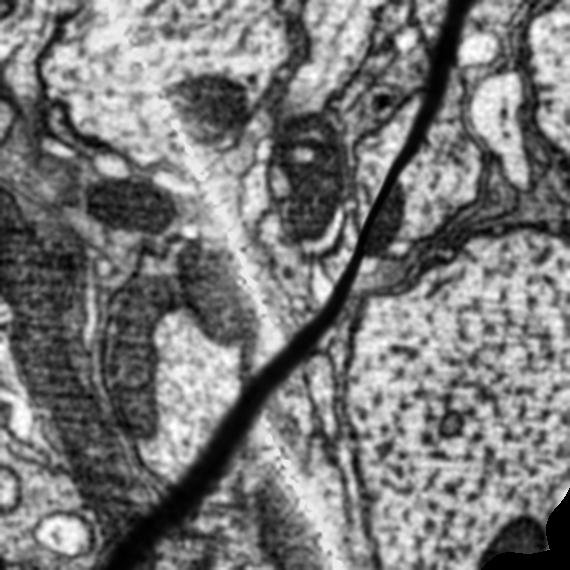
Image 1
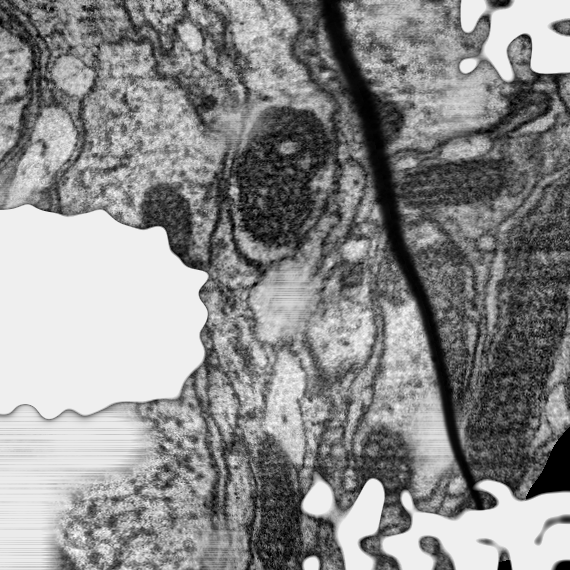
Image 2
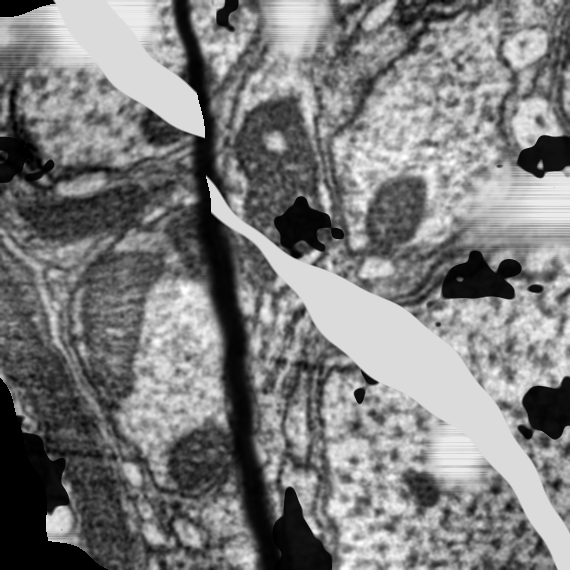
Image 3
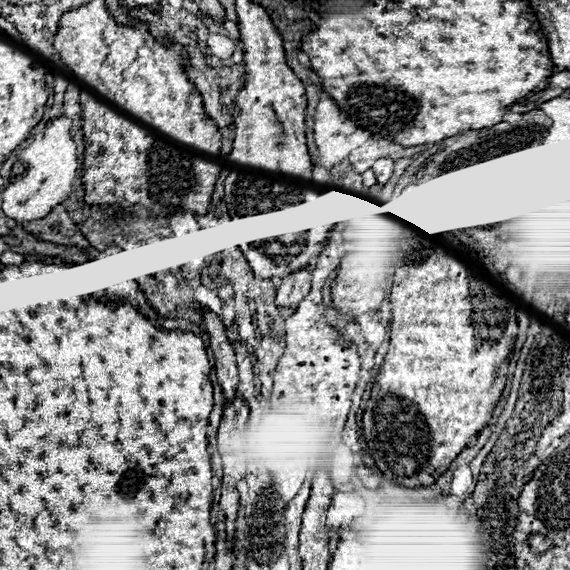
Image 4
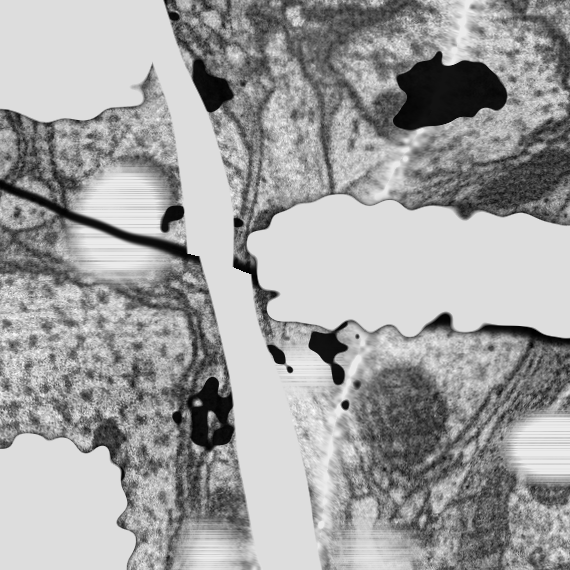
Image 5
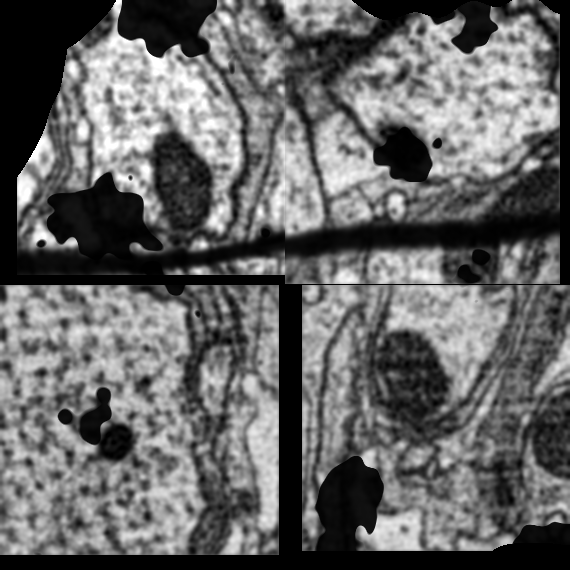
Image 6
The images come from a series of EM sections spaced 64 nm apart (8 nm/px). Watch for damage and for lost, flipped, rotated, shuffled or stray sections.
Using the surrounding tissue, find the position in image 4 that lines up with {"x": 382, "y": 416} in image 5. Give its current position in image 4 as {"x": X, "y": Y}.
{"x": 382, "y": 425}

